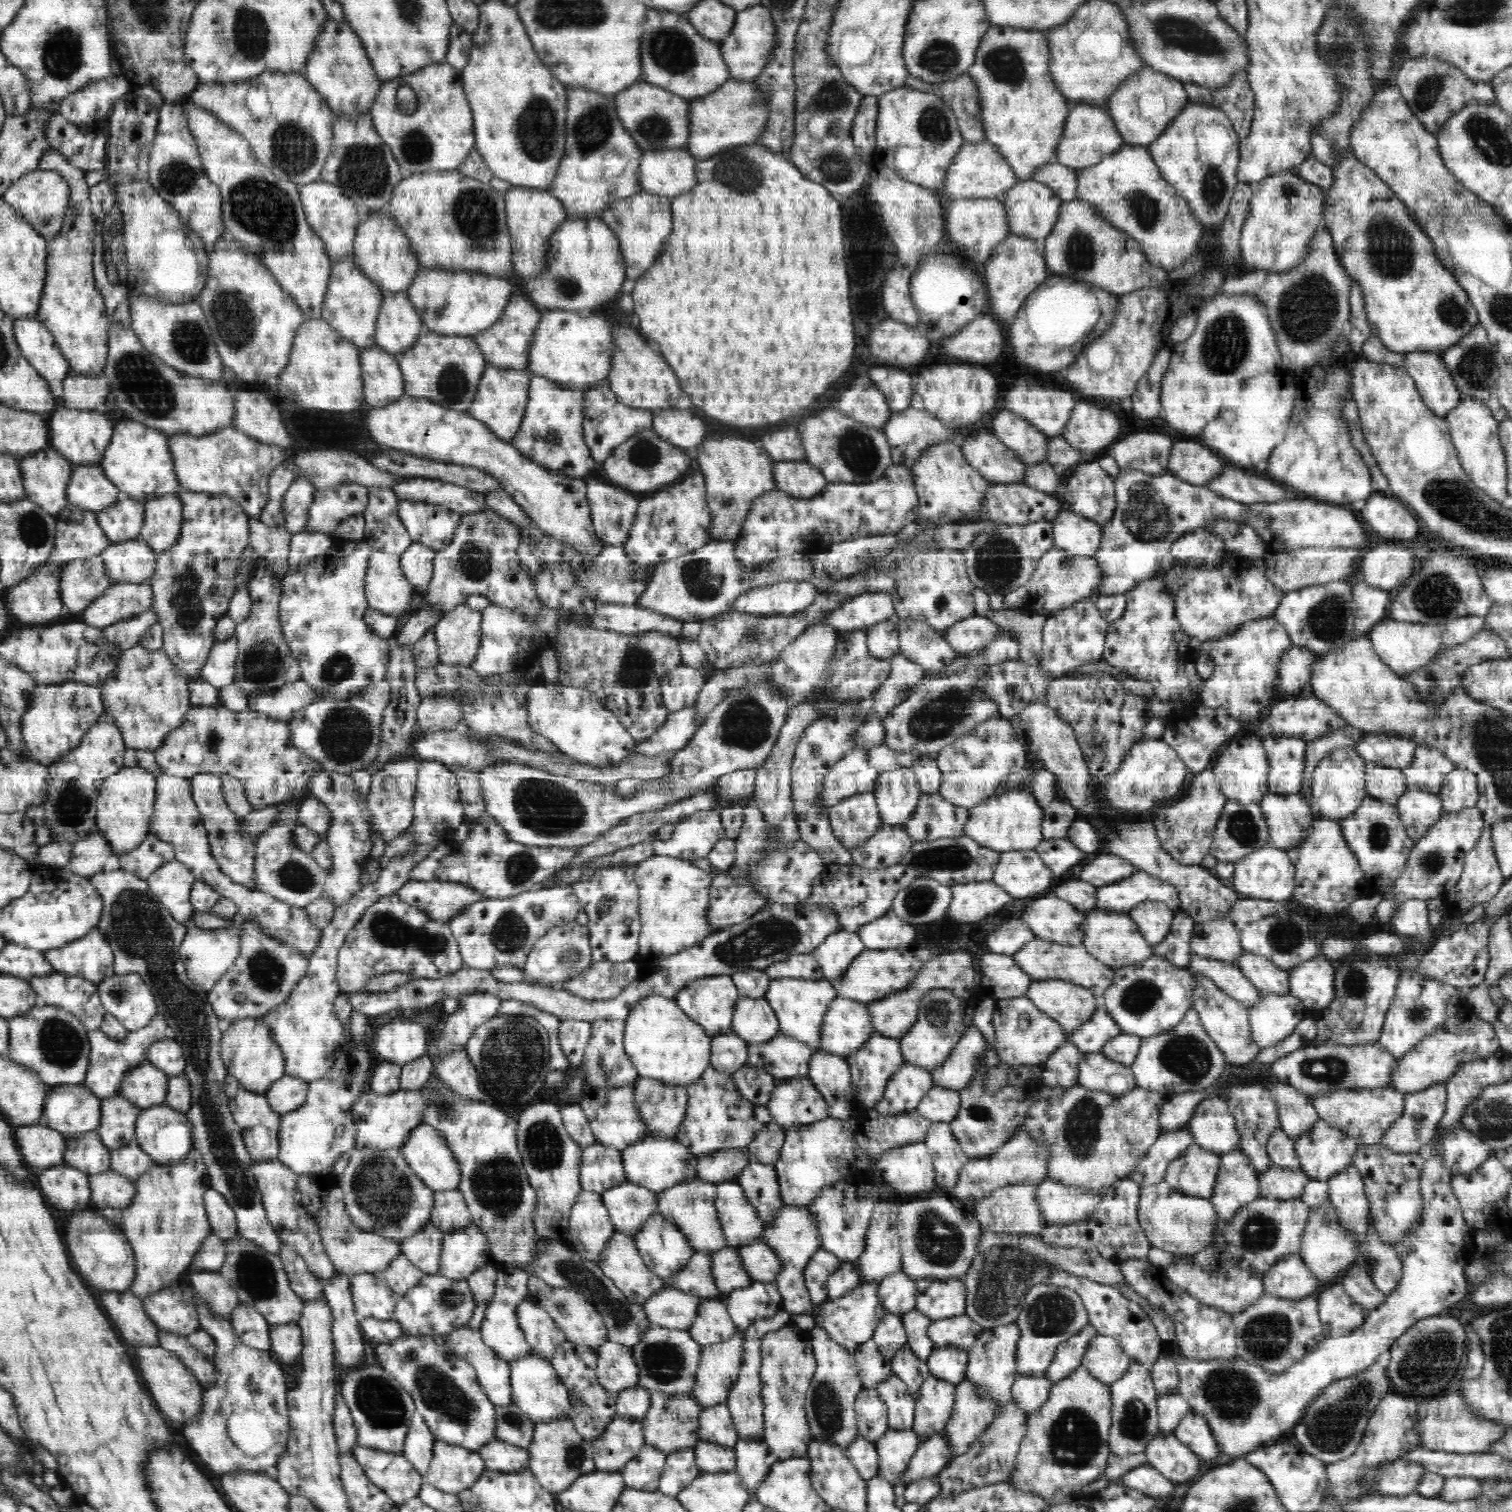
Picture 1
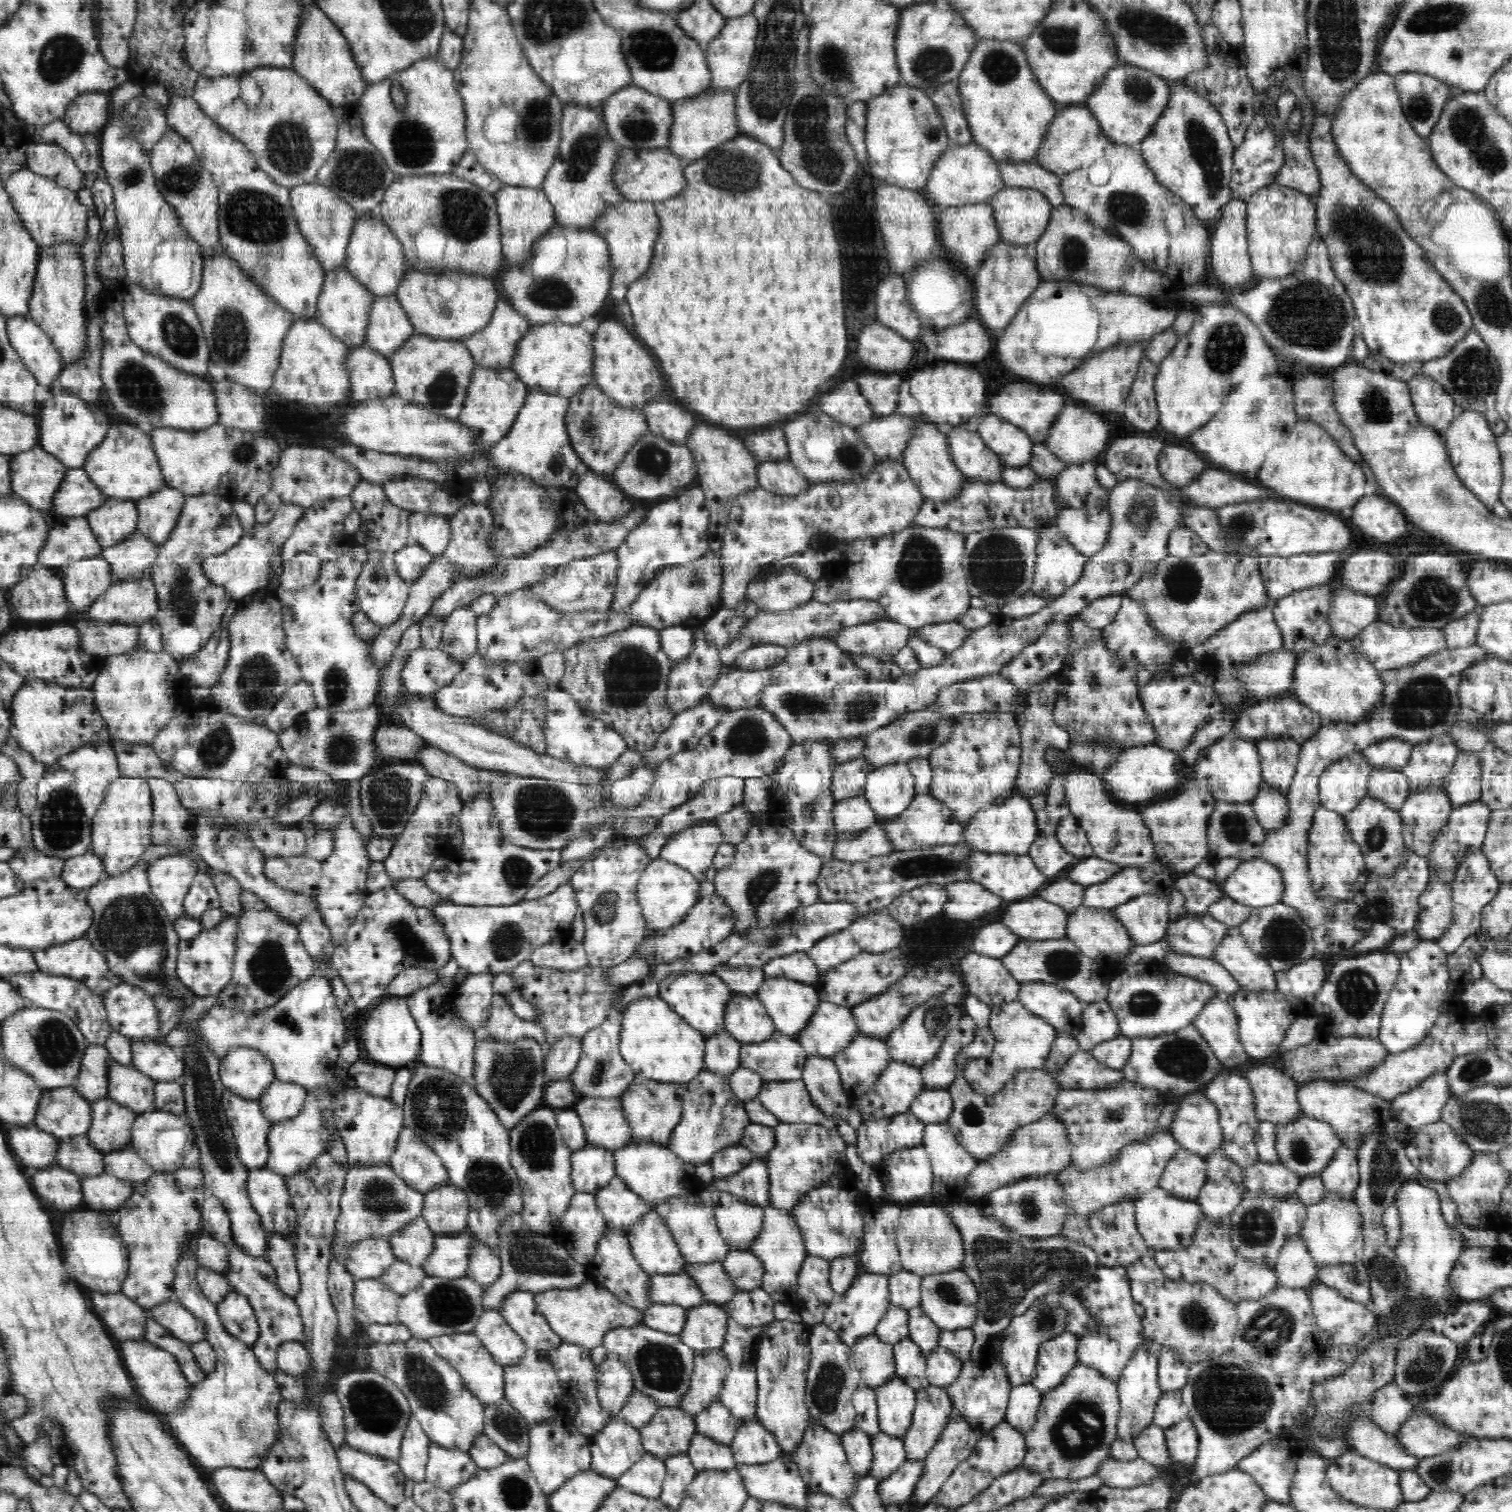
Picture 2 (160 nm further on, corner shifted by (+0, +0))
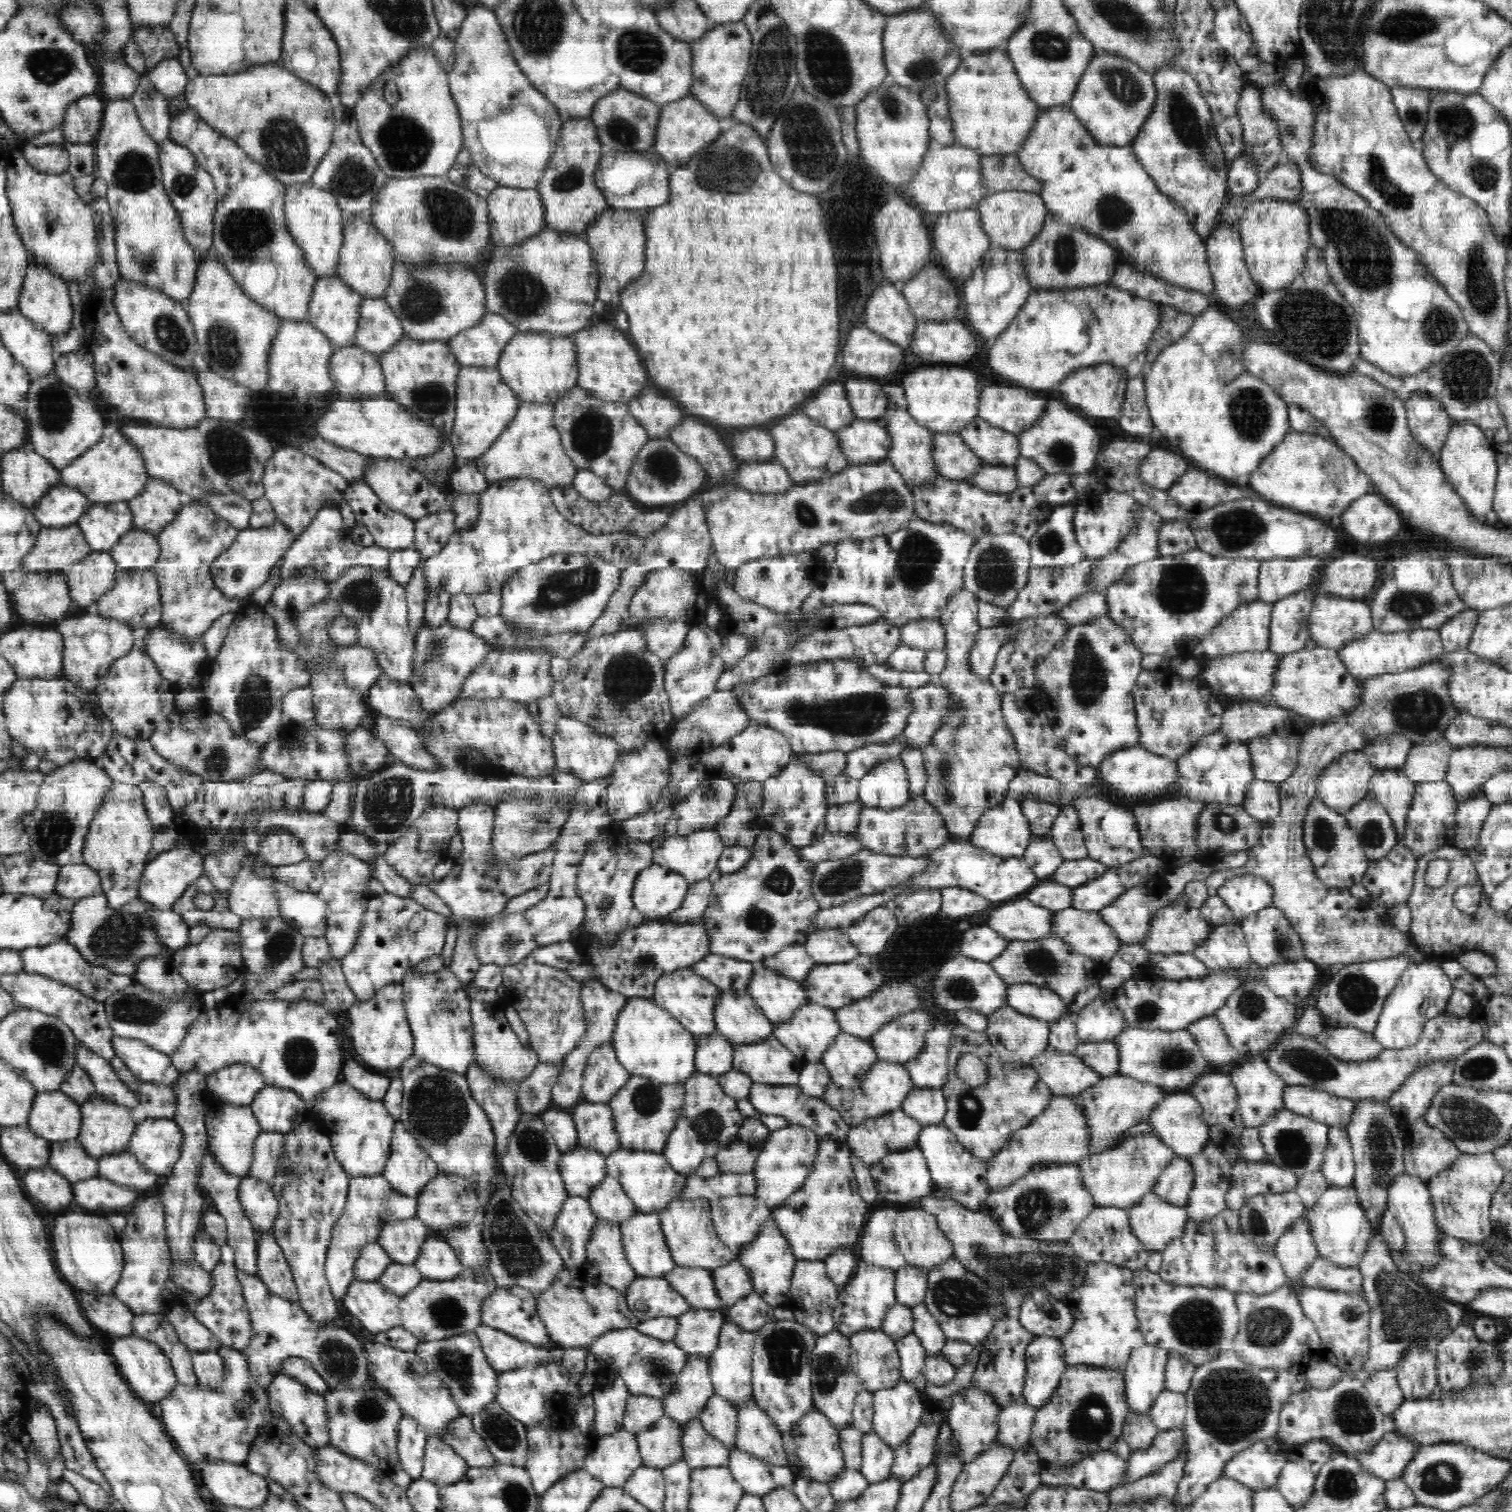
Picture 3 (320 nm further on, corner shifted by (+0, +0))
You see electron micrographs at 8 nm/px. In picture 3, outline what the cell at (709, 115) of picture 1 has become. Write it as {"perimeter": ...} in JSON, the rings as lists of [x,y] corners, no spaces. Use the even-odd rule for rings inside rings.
{"perimeter":[[[687,95],[684,99],[662,105],[653,144],[654,150],[667,164],[671,174],[698,151],[717,139],[726,125],[726,122],[714,116],[712,112],[708,112],[704,105],[696,101],[696,97]]]}

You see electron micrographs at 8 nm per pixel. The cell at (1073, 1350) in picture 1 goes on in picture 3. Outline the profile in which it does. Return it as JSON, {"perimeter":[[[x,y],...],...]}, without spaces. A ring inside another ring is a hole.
{"perimeter":[[[1039,1336],[1036,1337],[1025,1350],[1025,1363],[1027,1373],[1021,1395],[1025,1398],[1028,1406],[1034,1406],[1038,1409],[1044,1406],[1054,1391],[1060,1384],[1062,1374],[1068,1364],[1063,1361],[1062,1345],[1059,1337]]]}

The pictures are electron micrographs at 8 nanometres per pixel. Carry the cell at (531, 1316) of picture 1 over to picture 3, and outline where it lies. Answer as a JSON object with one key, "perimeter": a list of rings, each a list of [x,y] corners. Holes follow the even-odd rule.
{"perimeter":[[[522,1287],[497,1288],[490,1293],[481,1306],[481,1322],[490,1328],[497,1328],[516,1338],[538,1346],[552,1346],[547,1328],[537,1313],[535,1292]]]}

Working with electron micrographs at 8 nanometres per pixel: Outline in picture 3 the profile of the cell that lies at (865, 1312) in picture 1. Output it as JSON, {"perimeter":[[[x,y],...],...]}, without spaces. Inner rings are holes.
{"perimeter":[[[859,1261],[852,1279],[840,1288],[838,1304],[834,1308],[834,1324],[844,1336],[849,1338],[861,1330],[878,1330],[884,1322],[889,1308],[896,1302],[895,1271]]]}

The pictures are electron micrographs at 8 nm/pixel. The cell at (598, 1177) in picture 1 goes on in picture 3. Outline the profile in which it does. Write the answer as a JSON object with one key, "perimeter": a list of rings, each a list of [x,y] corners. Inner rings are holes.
{"perimeter":[[[581,1147],[576,1148],[573,1151],[563,1153],[561,1159],[559,1160],[559,1169],[566,1187],[566,1192],[570,1197],[587,1198],[587,1196],[592,1192],[592,1189],[597,1187],[598,1184],[606,1178],[606,1157],[607,1156],[604,1156],[601,1152],[583,1149]]]}

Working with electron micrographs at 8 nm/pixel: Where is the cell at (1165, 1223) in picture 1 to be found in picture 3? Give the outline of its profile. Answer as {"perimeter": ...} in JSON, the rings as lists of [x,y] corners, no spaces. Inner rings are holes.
{"perimeter":[[[1152,1191],[1145,1194],[1133,1207],[1129,1207],[1127,1213],[1134,1236],[1137,1236],[1139,1241],[1144,1245],[1144,1248],[1150,1252],[1164,1250],[1164,1247],[1172,1239],[1177,1239],[1179,1236],[1182,1236],[1186,1223],[1188,1222],[1188,1219],[1190,1219],[1185,1206],[1168,1204]]]}

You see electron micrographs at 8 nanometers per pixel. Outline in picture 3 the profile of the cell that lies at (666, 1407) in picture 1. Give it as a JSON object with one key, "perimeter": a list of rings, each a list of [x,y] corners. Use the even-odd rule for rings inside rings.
{"perimeter":[[[664,1415],[652,1428],[638,1432],[643,1466],[664,1469],[683,1458],[681,1426],[682,1423]]]}

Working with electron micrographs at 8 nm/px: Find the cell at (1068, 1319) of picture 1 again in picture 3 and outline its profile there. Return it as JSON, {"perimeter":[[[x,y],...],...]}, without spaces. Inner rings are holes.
{"perimeter":[[[1008,1315],[1004,1320],[998,1321],[990,1330],[988,1339],[985,1340],[979,1358],[974,1364],[971,1386],[982,1392],[989,1392],[1002,1409],[1014,1403],[1023,1391],[1025,1383],[1027,1373],[1025,1350],[1035,1338],[1035,1334],[1028,1332],[1020,1324],[1017,1315]]]}

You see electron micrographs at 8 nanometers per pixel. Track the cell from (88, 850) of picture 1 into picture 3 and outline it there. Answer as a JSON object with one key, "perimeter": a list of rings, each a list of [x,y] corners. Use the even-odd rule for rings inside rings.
{"perimeter":[[[83,862],[61,867],[55,890],[60,896],[78,901],[102,892],[99,874]]]}

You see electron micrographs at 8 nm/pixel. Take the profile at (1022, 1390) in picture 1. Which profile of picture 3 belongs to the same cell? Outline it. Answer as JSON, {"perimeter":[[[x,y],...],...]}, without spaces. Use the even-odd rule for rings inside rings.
{"perimeter":[[[1020,1394],[1014,1403],[1008,1404],[998,1415],[998,1434],[995,1440],[1002,1446],[1020,1449],[1029,1442],[1037,1407],[1028,1406]]]}

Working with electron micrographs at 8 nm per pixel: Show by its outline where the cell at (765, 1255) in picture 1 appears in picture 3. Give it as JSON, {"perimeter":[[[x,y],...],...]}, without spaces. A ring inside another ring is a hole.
{"perimeter":[[[737,1258],[726,1266],[714,1269],[713,1276],[722,1311],[732,1307],[737,1300],[749,1295],[754,1289],[752,1277]]]}

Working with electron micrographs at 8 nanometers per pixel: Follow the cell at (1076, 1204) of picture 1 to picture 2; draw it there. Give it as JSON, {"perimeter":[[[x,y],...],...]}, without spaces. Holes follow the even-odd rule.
{"perimeter":[[[1157,1130],[1148,1136],[1148,1140],[1122,1148],[1114,1160],[1105,1167],[1084,1170],[1072,1166],[1066,1167],[1058,1172],[1058,1178],[1056,1178],[1062,1185],[1062,1202],[1072,1209],[1074,1216],[1085,1217],[1116,1202],[1136,1201],[1144,1192],[1159,1186],[1159,1180],[1166,1165],[1179,1149],[1178,1141],[1168,1131]]]}

